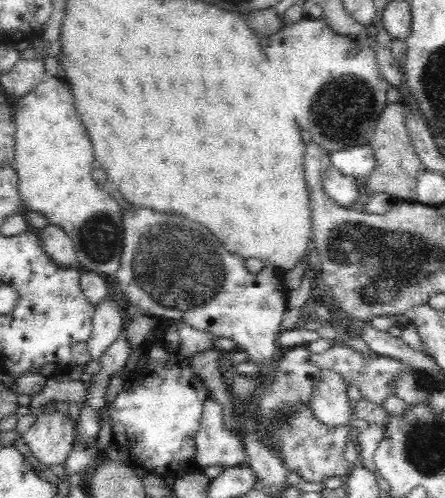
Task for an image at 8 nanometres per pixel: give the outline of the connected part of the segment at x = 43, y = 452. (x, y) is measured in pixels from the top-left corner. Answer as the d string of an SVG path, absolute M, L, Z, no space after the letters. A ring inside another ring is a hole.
M38 416L34 426L22 434L22 440L30 454L44 466L52 468L64 464L74 446L74 430L70 416Z

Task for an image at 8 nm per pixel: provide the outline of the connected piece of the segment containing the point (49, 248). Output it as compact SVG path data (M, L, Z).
M50 224L44 230L40 230L40 240L44 244L44 252L48 252L48 256L64 268L76 266L78 258L76 258L76 248L72 238L58 226Z

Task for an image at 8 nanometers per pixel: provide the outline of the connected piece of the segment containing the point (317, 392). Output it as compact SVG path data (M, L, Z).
M324 370L312 392L314 418L326 428L350 426L356 406L346 396L346 384L336 370Z

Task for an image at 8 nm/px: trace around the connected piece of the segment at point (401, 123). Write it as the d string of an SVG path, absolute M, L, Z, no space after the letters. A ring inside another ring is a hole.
M392 102L388 104L388 108L384 110L384 114L378 120L374 138L370 140L370 148L374 150L378 164L374 168L374 172L368 176L368 188L364 188L364 194L380 194L386 192L388 196L392 196L396 202L416 202L416 188L418 188L418 178L426 172L422 160L416 156L416 146L412 142L410 136L410 106L406 102Z

